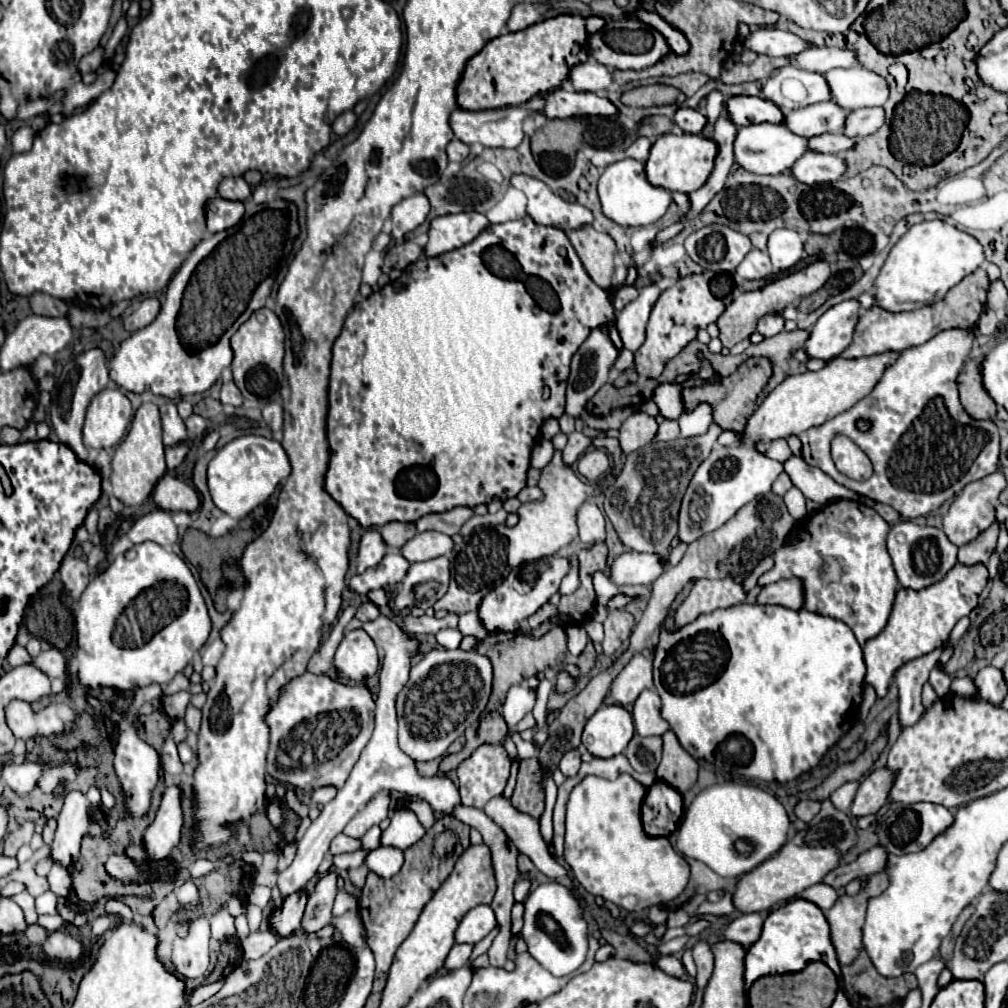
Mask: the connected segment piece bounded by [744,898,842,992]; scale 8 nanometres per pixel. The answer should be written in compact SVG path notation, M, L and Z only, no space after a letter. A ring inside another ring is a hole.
M795 898L765 918L761 938L753 946L749 946L744 962L745 990L748 992L751 984L761 976L799 972L813 960L825 962L839 983L842 983L841 966L829 938L829 924L821 908L805 898Z

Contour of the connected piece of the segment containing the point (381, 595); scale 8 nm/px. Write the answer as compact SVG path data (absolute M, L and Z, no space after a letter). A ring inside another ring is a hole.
M371 590L369 600L375 602L379 608L383 608L383 606L387 606L391 602L391 594L387 590Z

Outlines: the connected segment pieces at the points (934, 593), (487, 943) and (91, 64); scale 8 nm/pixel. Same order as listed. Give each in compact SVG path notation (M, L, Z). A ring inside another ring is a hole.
M957 562L945 574L943 580L923 590L901 588L893 602L893 610L887 626L875 638L867 640L863 646L863 658L867 664L865 682L871 684L879 696L885 696L895 670L905 662L925 656L935 648L939 648L951 634L953 626L977 606L979 594L983 592L987 582L989 582L989 572L985 564L979 562L973 566L965 566Z
M496 926L483 940L475 944L474 949L472 951L470 961L474 961L478 956L484 954L490 948L495 936L499 933L499 928Z
M97 48L97 50L93 50L91 54L87 54L85 58L81 58L81 62L79 62L79 74L87 74L87 72L95 72L99 66L101 66L101 62L103 62L103 50L101 48Z

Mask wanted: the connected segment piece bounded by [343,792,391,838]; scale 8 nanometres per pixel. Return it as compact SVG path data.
M387 792L375 794L375 796L347 822L343 834L345 834L345 836L351 836L351 838L363 838L363 834L365 834L371 826L375 826L375 824L379 824L381 820L387 818L387 814L389 814L389 804L391 804L391 802L389 802L389 794L387 794Z

